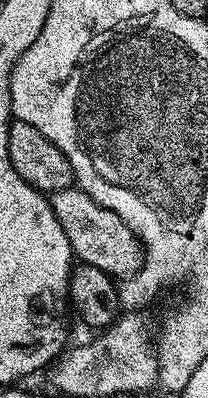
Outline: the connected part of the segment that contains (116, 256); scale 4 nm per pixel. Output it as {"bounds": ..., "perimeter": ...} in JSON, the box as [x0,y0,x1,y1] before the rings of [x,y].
{"bounds":[51,187,143,278],"perimeter":[[[79,187],[64,188],[52,193],[51,203],[55,210],[55,218],[59,218],[59,226],[63,226],[63,234],[67,234],[67,242],[71,242],[71,250],[74,257],[79,258],[81,264],[90,264],[105,271],[112,278],[128,278],[135,272],[140,272],[143,259],[141,242],[132,230],[115,214],[115,210],[107,210],[99,206],[92,198]]]}

